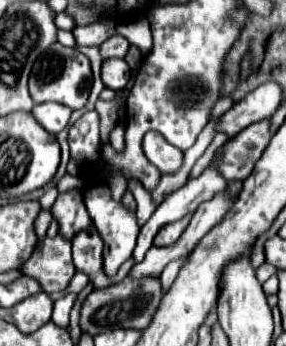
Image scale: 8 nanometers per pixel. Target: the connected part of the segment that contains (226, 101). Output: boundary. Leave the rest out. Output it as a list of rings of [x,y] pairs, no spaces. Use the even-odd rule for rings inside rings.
[[[230,97],[220,98],[212,107],[210,112],[210,119],[213,117],[220,117],[223,115],[230,107],[232,107],[233,101]]]

